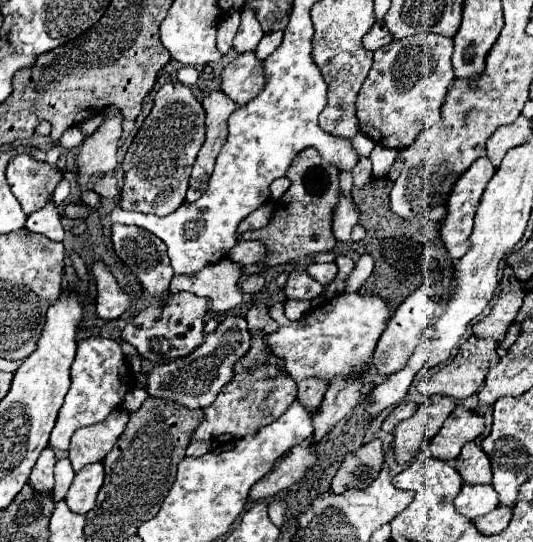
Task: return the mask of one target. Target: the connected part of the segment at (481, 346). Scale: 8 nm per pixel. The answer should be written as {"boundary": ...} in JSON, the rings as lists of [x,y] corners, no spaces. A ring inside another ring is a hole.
{"boundary":[[[467,339],[457,355],[443,367],[439,369],[435,375],[431,375],[429,379],[419,383],[419,391],[425,395],[451,395],[453,399],[465,399],[473,393],[477,393],[477,389],[481,387],[481,383],[485,381],[487,373],[491,367],[495,367],[499,363],[499,355],[497,355],[497,343],[491,339]]]}

